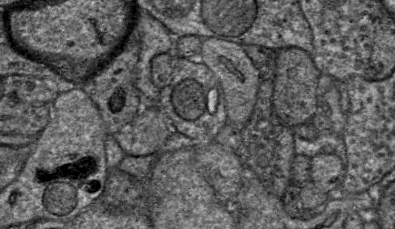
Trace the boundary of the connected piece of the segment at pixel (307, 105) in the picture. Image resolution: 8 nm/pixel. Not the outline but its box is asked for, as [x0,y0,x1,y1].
[272,47,321,127]

